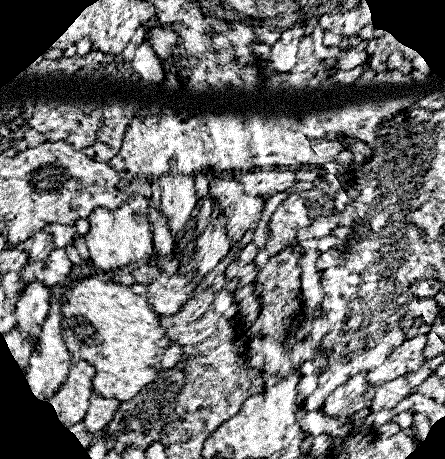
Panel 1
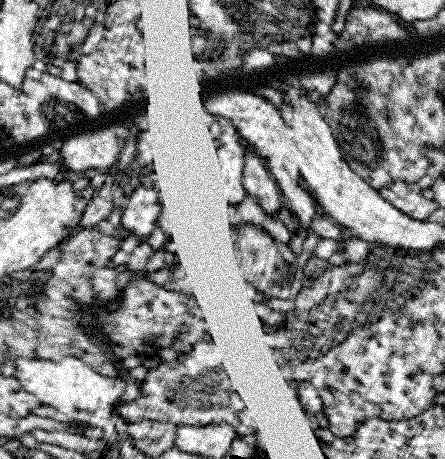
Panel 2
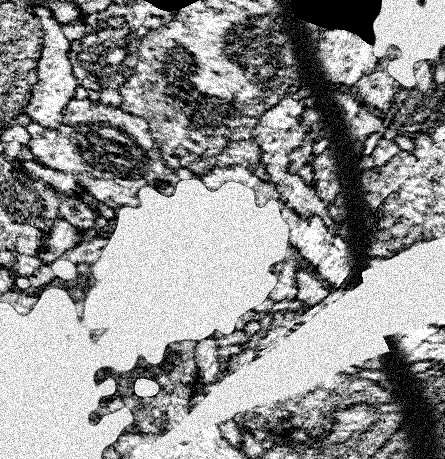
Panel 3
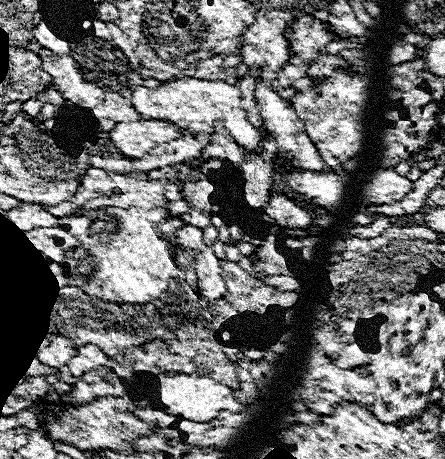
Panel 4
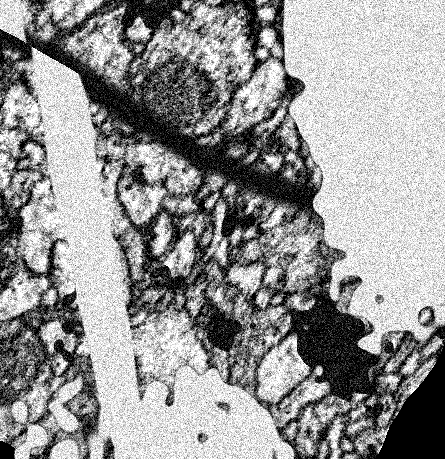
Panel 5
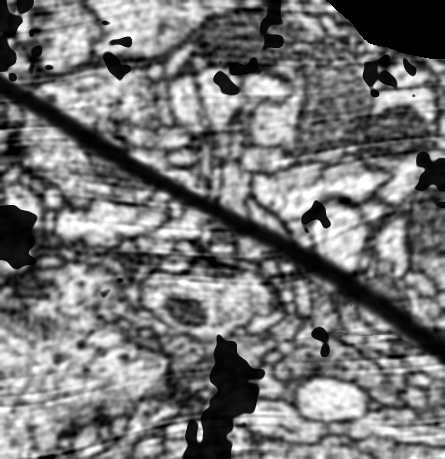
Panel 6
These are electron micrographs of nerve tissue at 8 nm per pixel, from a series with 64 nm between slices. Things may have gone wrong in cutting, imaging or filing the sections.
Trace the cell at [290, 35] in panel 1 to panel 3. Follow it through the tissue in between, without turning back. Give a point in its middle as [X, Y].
[387, 149]

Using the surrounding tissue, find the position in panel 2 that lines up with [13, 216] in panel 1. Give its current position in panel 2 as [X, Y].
[24, 133]

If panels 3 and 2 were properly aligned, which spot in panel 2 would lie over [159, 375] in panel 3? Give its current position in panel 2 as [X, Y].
[41, 301]

